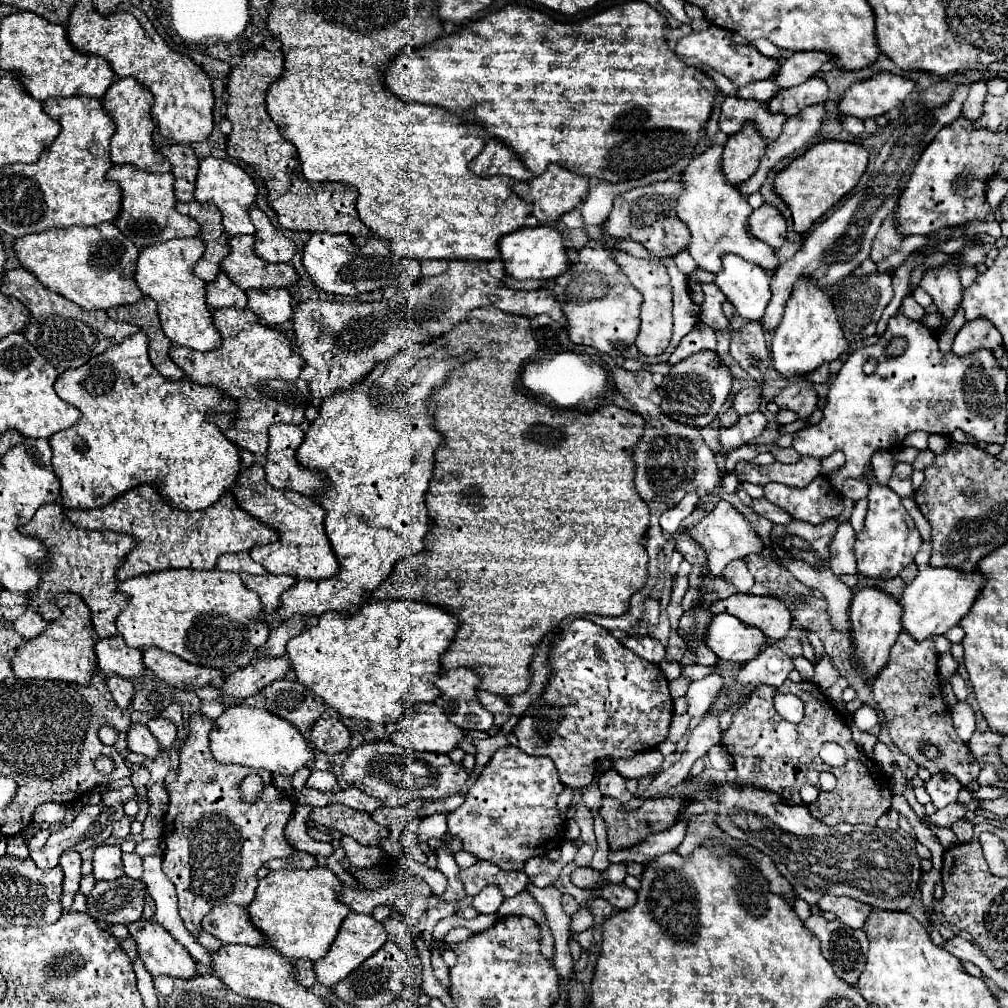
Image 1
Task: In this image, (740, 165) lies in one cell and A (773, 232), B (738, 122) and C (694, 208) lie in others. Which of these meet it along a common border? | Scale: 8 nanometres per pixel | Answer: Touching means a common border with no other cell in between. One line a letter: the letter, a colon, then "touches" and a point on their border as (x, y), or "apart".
A: apart
B: touches (753, 130)
C: touches (722, 170)

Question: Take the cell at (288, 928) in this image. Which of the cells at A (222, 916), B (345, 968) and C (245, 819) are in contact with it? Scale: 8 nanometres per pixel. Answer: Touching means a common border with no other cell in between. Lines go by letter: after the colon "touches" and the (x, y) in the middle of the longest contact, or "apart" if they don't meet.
A: touches (256, 926)
B: touches (334, 938)
C: touches (254, 894)

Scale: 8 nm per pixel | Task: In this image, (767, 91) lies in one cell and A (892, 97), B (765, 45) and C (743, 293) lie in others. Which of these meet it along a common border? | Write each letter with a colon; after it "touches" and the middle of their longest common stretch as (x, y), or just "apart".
A: apart
B: apart
C: apart

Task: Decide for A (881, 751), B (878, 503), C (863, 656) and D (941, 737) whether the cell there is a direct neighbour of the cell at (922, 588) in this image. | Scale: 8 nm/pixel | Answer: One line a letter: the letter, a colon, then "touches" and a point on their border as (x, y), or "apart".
A: apart
B: touches (918, 551)
C: touches (901, 613)
D: touches (915, 637)

